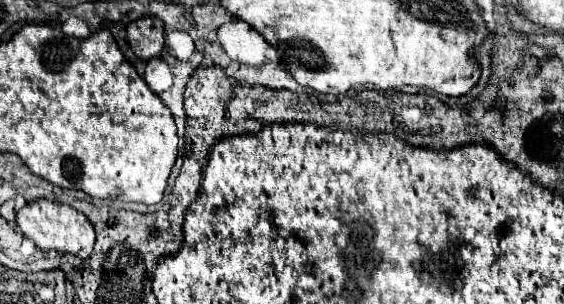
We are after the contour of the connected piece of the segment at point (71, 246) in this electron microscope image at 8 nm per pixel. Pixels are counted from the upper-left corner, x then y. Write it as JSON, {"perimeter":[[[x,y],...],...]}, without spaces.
{"perimeter":[[[37,198],[37,200],[29,202],[27,206],[23,206],[17,212],[17,226],[21,228],[25,238],[33,240],[37,244],[37,248],[41,248],[45,252],[57,250],[57,252],[75,254],[79,258],[89,258],[93,244],[95,244],[95,230],[89,224],[85,214],[75,210],[73,206],[51,202],[47,198]]]}

